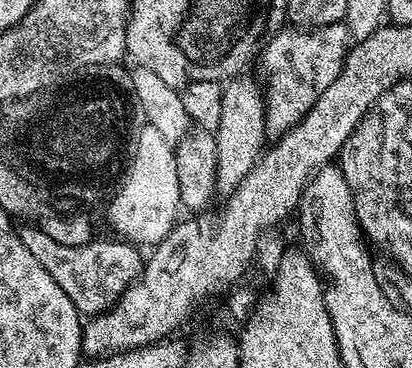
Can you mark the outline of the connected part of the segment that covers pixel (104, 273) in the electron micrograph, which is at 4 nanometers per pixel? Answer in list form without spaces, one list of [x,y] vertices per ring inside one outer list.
[[[35,224],[21,225],[18,233],[22,244],[26,244],[26,249],[34,255],[34,260],[38,260],[38,264],[42,264],[42,268],[46,268],[50,276],[54,276],[58,288],[62,288],[62,292],[66,292],[66,296],[74,300],[74,308],[78,308],[82,316],[107,312],[135,284],[142,273],[141,251],[130,242],[93,240],[81,247],[70,247],[50,240]]]

